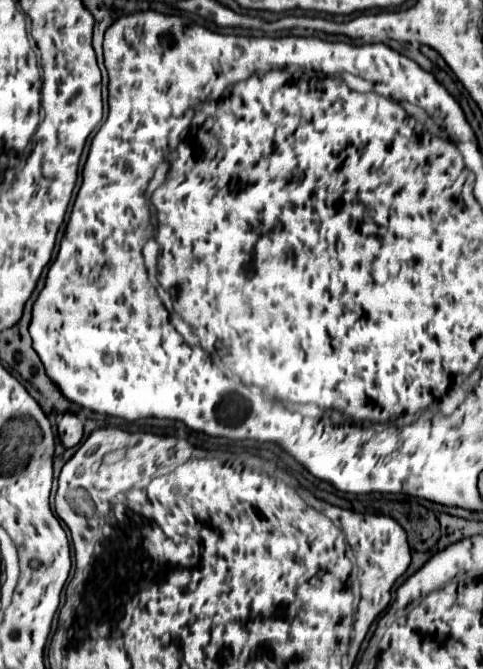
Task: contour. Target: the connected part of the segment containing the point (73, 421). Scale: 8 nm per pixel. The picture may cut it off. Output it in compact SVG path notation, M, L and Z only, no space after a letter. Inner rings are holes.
M65 412L59 422L59 438L67 448L79 444L83 438L83 422L75 414Z

